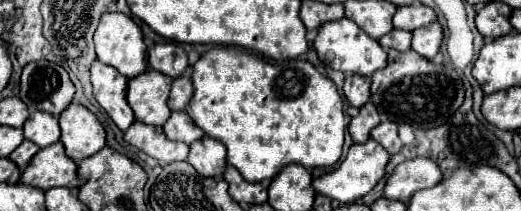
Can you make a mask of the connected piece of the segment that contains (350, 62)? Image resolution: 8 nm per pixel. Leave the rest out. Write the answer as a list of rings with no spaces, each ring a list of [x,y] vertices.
[[[345,17],[333,23],[325,23],[325,27],[319,27],[313,47],[323,65],[335,71],[341,71],[341,73],[355,73],[355,75],[363,75],[369,79],[375,71],[387,65],[387,51],[375,39],[371,39],[361,27],[357,27],[353,21]]]

